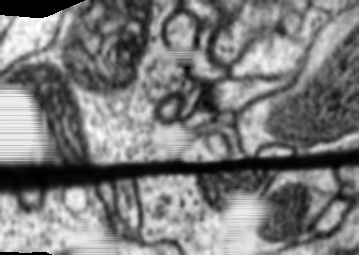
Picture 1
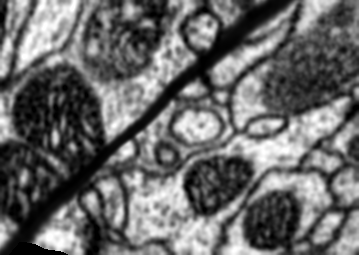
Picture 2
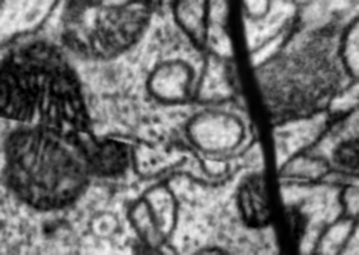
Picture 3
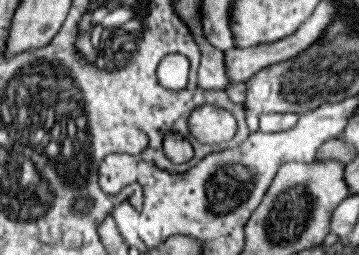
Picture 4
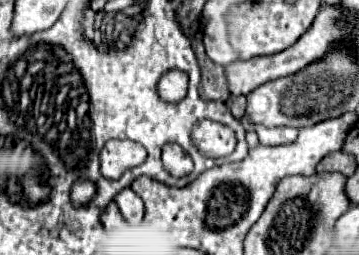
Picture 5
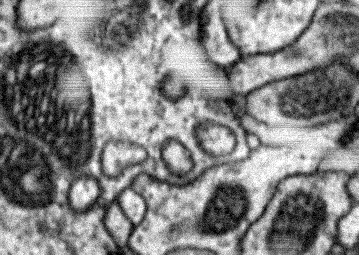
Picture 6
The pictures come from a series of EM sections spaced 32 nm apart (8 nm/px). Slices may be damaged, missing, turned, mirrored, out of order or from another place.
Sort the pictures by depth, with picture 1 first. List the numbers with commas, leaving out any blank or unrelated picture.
1, 2, 3, 4, 5, 6

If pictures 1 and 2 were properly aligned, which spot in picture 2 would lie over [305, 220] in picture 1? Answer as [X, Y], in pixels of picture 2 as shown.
[294, 231]

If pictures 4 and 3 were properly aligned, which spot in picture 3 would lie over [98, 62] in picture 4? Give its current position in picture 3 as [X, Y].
[94, 44]

